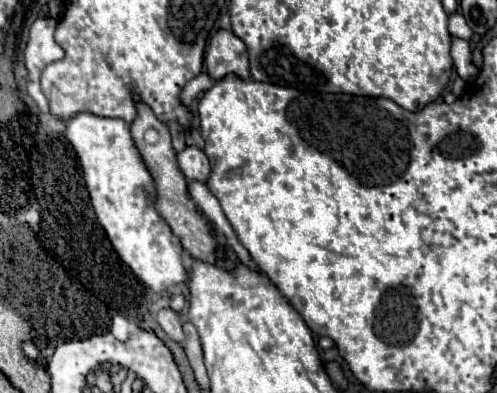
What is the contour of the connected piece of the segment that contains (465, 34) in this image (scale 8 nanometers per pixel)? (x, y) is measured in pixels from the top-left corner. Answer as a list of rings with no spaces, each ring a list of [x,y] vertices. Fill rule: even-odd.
[[[453,13],[449,15],[449,33],[457,35],[459,39],[471,39],[471,29],[465,23],[465,17],[461,13]]]

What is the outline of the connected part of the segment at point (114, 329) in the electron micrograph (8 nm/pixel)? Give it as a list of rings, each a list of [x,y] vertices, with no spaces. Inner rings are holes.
[[[115,315],[115,317],[113,317],[113,325],[111,325],[111,333],[115,335],[115,339],[127,341],[129,335],[131,335],[131,325],[129,325],[129,321],[127,321],[125,317],[121,317],[121,315]]]

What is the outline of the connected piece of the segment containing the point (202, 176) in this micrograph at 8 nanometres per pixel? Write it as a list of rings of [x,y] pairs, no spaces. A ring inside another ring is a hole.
[[[187,147],[181,153],[177,153],[177,161],[179,161],[179,167],[181,167],[183,175],[189,181],[201,181],[201,183],[205,183],[209,179],[209,175],[211,175],[209,159],[197,147]]]

